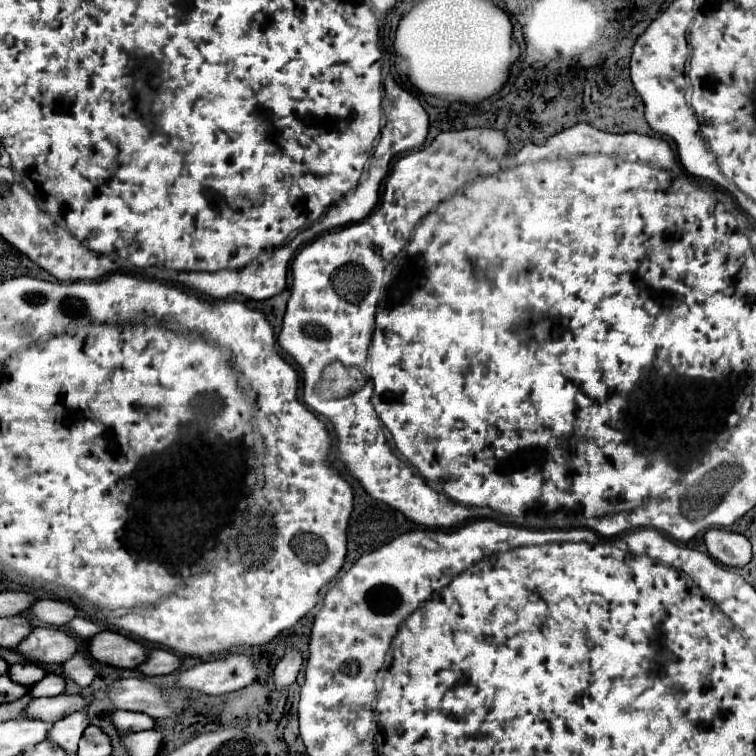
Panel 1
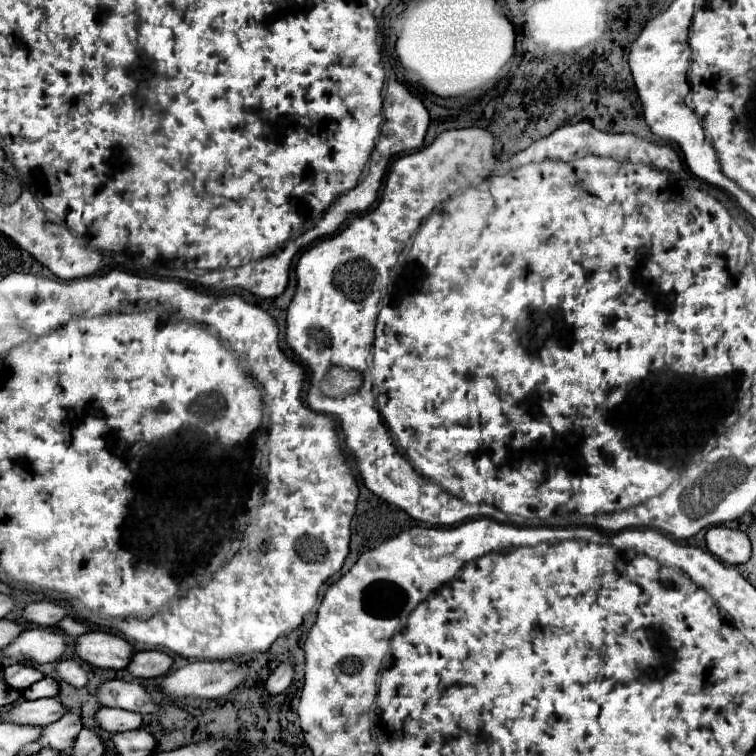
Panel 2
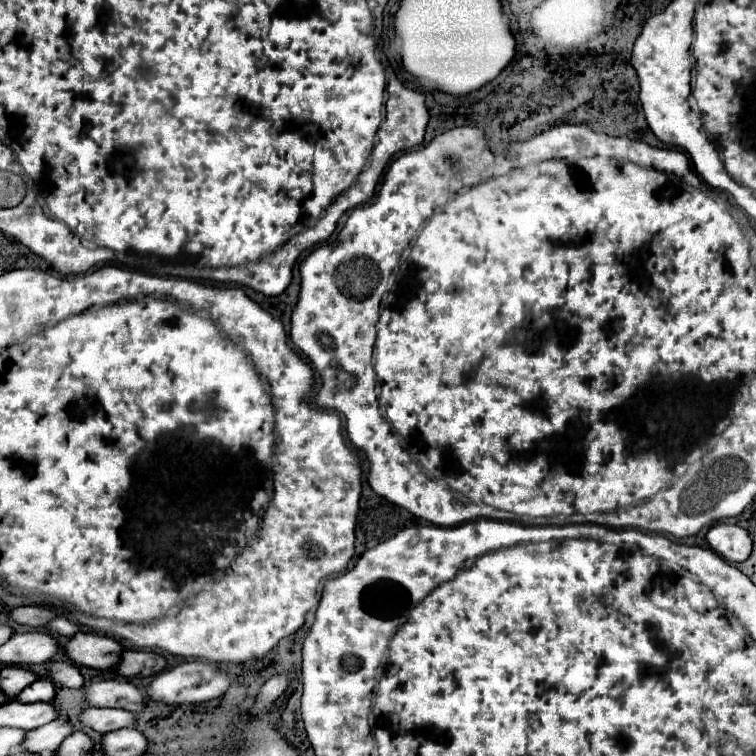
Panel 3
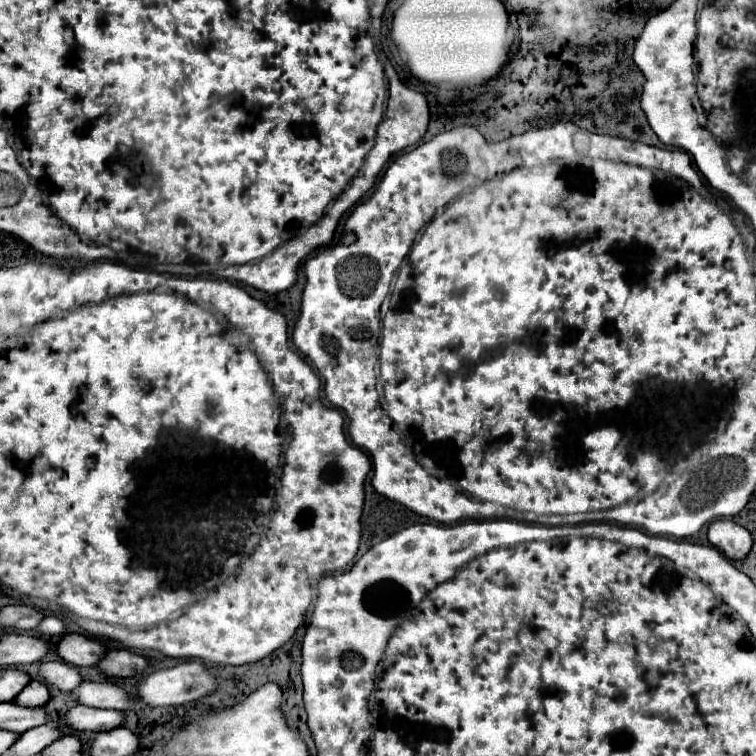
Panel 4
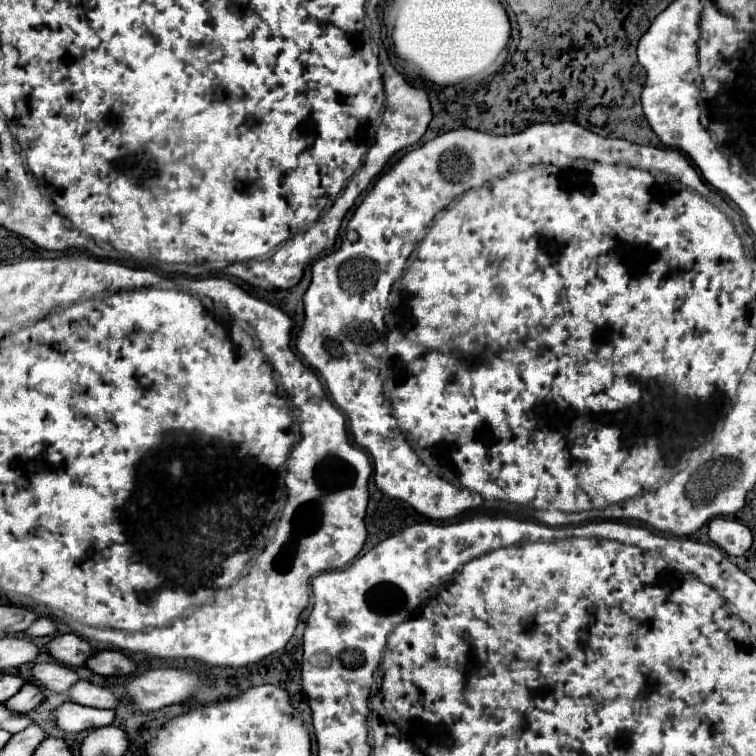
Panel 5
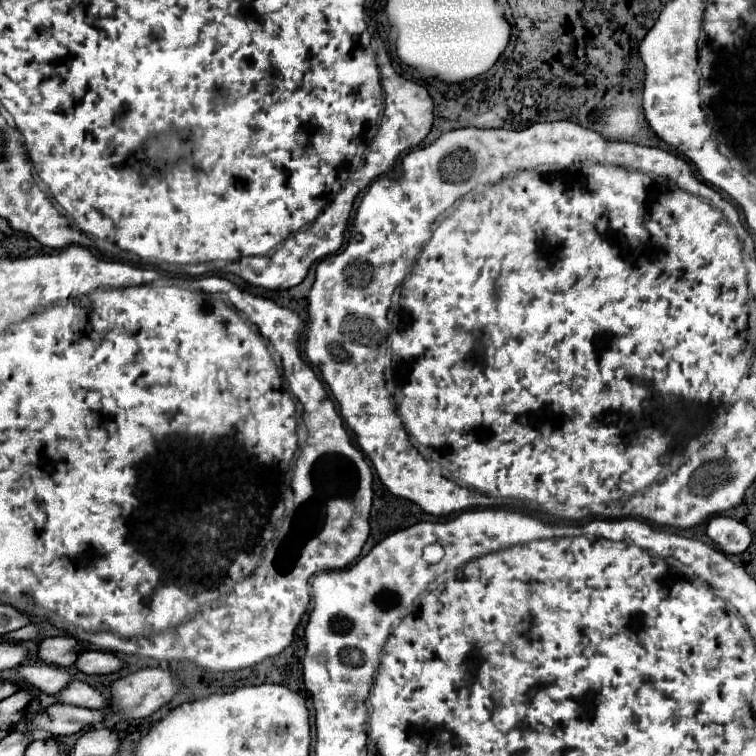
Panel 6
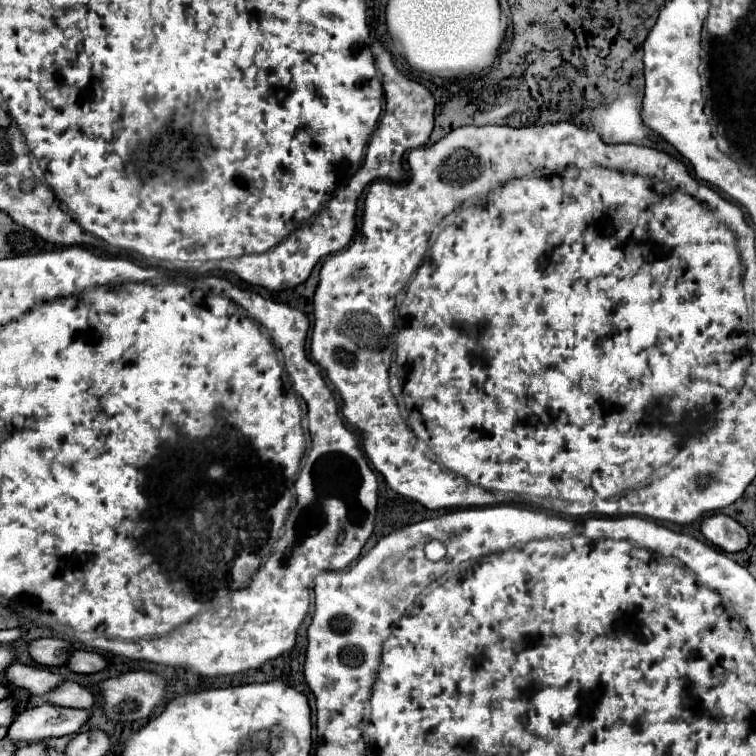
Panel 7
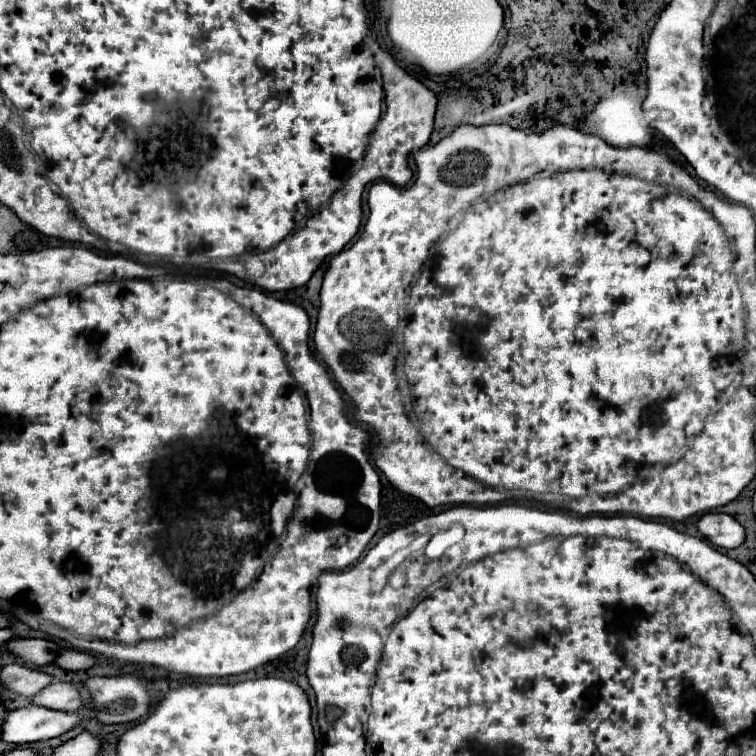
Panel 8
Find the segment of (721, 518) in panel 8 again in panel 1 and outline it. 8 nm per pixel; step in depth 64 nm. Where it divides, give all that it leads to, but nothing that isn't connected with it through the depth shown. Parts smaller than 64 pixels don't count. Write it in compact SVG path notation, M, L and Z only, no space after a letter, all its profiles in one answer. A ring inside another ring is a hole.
M708 530L704 534L708 554L724 566L746 566L752 558L750 542L746 536L730 530Z

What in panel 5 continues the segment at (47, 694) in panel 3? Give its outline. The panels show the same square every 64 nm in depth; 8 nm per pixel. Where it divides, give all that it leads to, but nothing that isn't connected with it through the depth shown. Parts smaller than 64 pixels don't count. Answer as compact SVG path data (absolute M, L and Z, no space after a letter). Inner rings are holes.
M24 684L20 688L20 692L14 694L12 698L8 698L6 702L2 702L2 706L14 714L28 714L32 708L36 708L42 702L42 698L44 698L44 694L38 686Z

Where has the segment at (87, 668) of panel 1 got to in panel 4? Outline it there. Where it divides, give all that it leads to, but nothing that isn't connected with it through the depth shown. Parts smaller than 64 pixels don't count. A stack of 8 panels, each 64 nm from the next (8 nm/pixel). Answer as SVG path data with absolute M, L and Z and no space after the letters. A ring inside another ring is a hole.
M46 662L40 664L40 676L48 686L54 686L62 692L72 692L82 682L78 668L66 664L66 662Z

